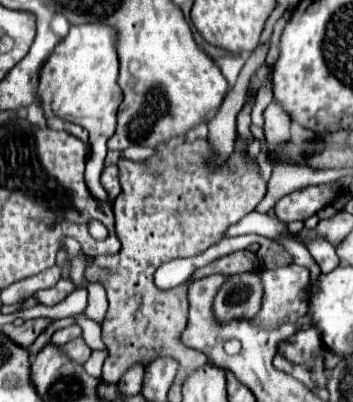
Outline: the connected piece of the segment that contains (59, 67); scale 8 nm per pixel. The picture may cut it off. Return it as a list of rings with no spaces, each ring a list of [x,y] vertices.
[[[85,23],[73,25],[69,35],[55,47],[49,55],[43,71],[39,75],[39,97],[43,99],[45,115],[57,115],[63,121],[77,123],[85,127],[91,135],[91,155],[89,155],[89,177],[87,189],[101,203],[111,205],[111,197],[99,183],[103,173],[103,159],[107,153],[107,141],[115,133],[115,117],[117,107],[123,101],[121,87],[117,85],[119,77],[119,55],[117,55],[117,31],[105,23]]]

